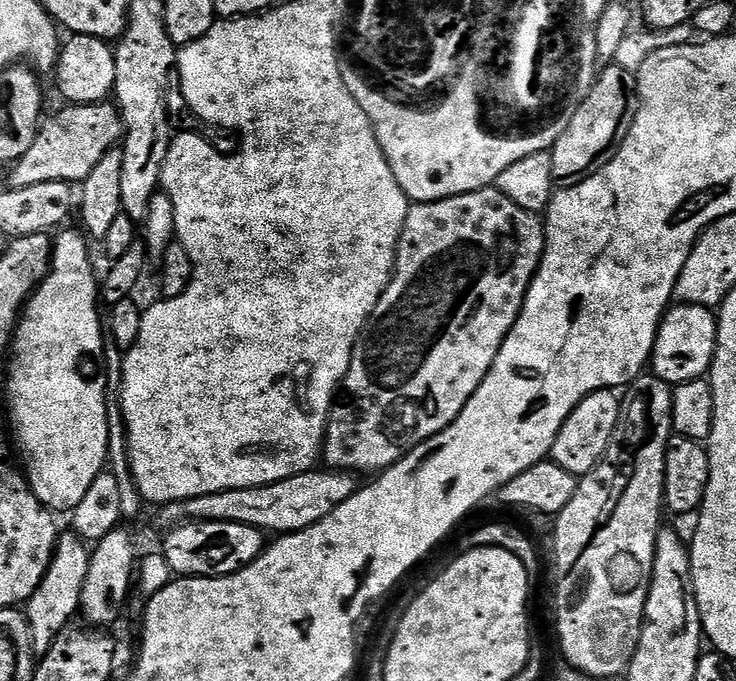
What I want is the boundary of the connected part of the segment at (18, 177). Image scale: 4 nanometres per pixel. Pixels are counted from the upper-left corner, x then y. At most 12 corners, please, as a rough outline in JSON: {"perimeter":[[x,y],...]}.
{"perimeter":[[115,103],[64,106],[8,188],[83,182],[121,143]]}

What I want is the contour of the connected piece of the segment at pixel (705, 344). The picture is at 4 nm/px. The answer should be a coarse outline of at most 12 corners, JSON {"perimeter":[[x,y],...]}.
{"perimeter":[[669,307],[651,371],[667,384],[709,375],[717,313]]}

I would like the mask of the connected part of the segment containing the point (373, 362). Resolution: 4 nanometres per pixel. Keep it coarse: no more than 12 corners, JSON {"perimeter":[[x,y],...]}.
{"perimeter":[[495,186],[409,207],[324,431],[379,474],[458,418],[544,253]]}

